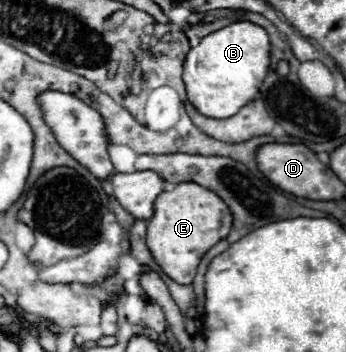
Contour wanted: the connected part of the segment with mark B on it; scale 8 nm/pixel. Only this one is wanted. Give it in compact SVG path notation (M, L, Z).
M234 22L216 30L192 48L184 62L184 82L188 100L208 118L230 118L258 96L260 84L270 66L270 40L262 26Z

